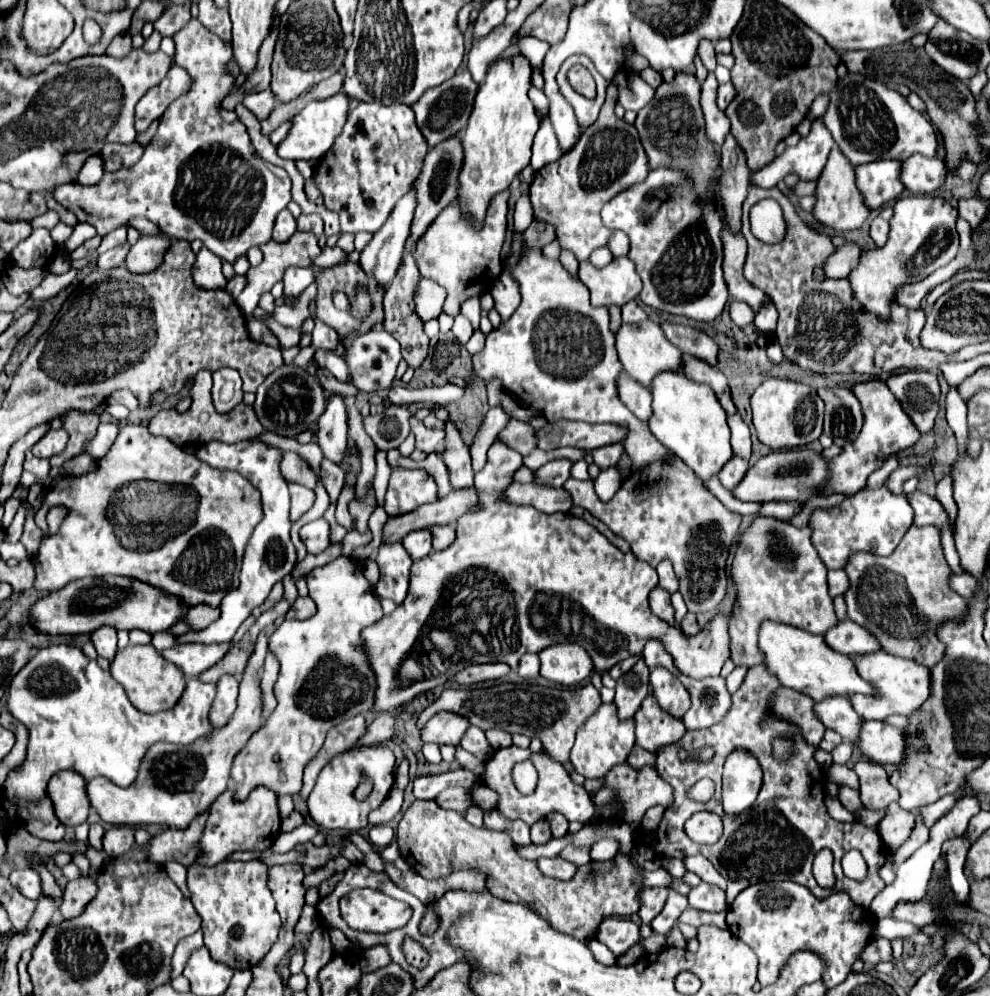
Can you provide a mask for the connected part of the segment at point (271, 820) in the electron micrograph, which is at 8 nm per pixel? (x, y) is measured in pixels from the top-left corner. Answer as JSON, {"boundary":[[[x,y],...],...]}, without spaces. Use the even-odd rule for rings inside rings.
{"boundary":[[[260,786],[256,788],[244,804],[236,804],[232,800],[232,790],[226,790],[224,794],[218,796],[216,804],[210,808],[210,816],[206,822],[206,828],[200,836],[200,854],[198,864],[204,866],[216,866],[224,858],[228,858],[232,852],[238,850],[252,850],[252,852],[262,852],[268,850],[274,840],[280,834],[280,812],[278,812],[278,798],[272,790]]]}

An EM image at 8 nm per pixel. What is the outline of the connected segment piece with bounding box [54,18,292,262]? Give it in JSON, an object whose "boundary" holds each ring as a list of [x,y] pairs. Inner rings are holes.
{"boundary":[[[190,20],[184,30],[174,34],[176,38],[176,64],[190,70],[194,84],[188,94],[180,96],[176,104],[170,104],[162,114],[160,126],[144,150],[144,156],[130,168],[120,168],[116,172],[106,172],[104,178],[94,186],[82,186],[78,182],[60,184],[54,188],[54,200],[72,210],[82,222],[96,228],[100,236],[126,226],[128,220],[142,216],[158,224],[170,238],[190,238],[202,240],[202,244],[220,256],[222,260],[234,262],[238,256],[246,254],[248,248],[264,244],[272,238],[272,226],[280,210],[290,202],[290,178],[284,168],[278,168],[262,160],[240,120],[224,122],[218,116],[218,104],[230,94],[234,78],[228,76],[226,64],[232,58],[230,44],[224,44],[216,34],[204,28],[198,20]]]}

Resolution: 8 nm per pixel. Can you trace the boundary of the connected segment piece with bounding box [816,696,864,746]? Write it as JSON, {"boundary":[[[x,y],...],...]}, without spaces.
{"boundary":[[[834,696],[832,700],[822,700],[816,704],[816,714],[824,720],[826,728],[836,730],[846,742],[854,744],[860,740],[862,716],[852,708],[850,698]]]}

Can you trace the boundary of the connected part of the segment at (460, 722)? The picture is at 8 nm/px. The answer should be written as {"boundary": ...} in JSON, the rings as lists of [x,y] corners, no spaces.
{"boundary":[[[452,712],[434,714],[422,728],[422,742],[432,742],[436,746],[442,746],[442,744],[456,746],[460,744],[460,736],[464,736],[468,726],[470,726],[468,720]]]}

